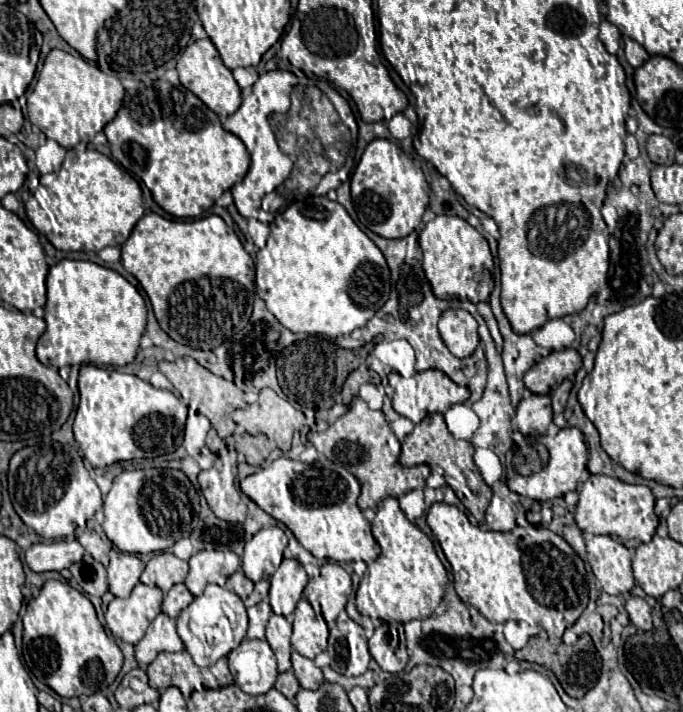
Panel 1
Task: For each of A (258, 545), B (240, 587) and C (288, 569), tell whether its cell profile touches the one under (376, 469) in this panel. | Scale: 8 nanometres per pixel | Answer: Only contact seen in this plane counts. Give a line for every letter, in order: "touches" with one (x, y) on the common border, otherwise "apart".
A: apart
B: apart
C: apart

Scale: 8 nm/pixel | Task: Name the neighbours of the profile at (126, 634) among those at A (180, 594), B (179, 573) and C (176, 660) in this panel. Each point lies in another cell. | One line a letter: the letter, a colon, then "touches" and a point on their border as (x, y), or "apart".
A: touches (162, 602)
B: touches (160, 589)
C: apart

